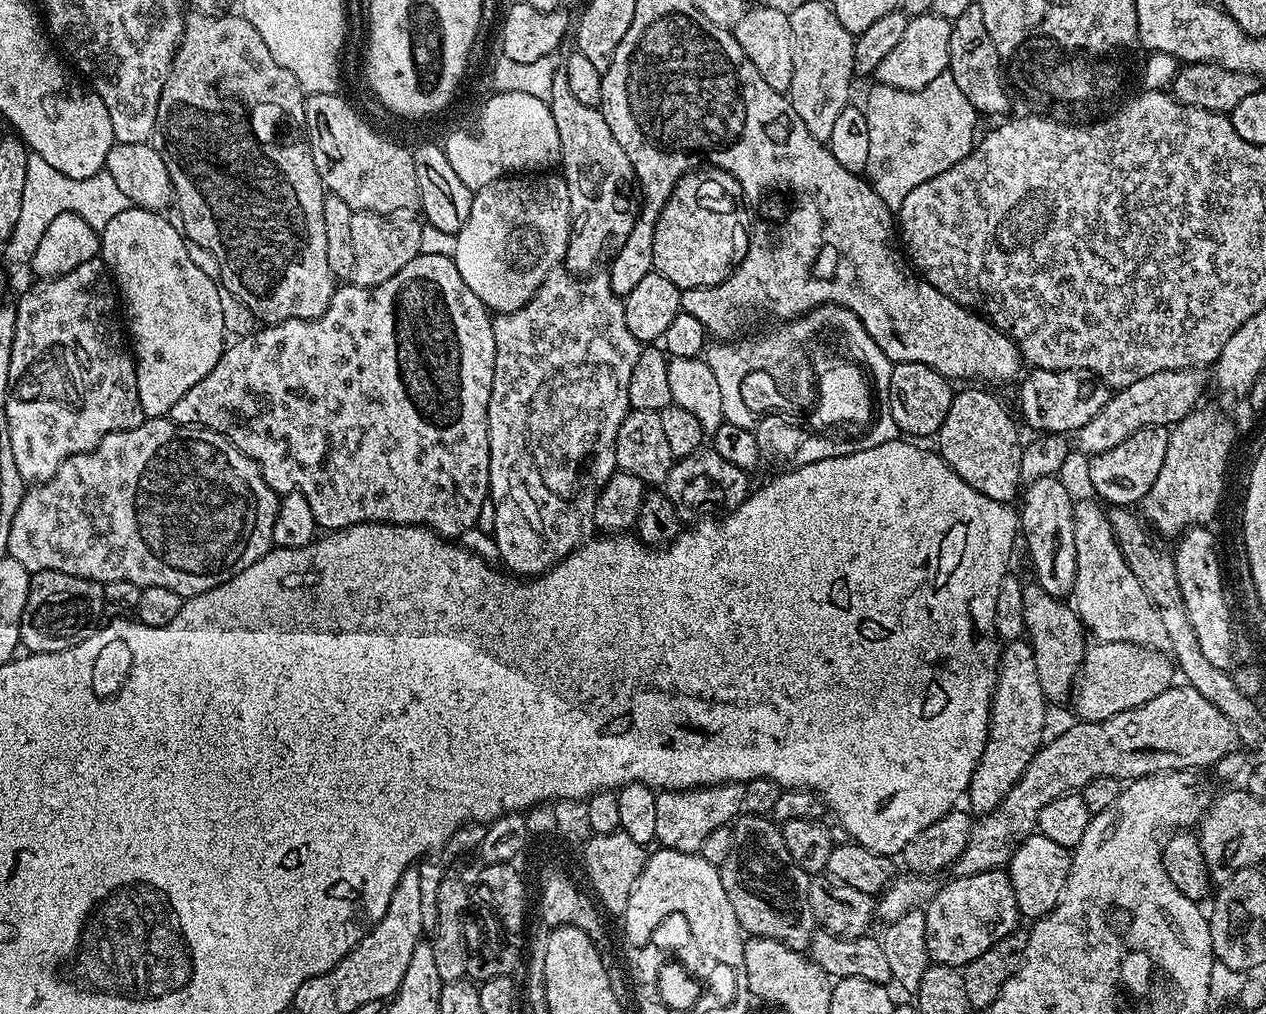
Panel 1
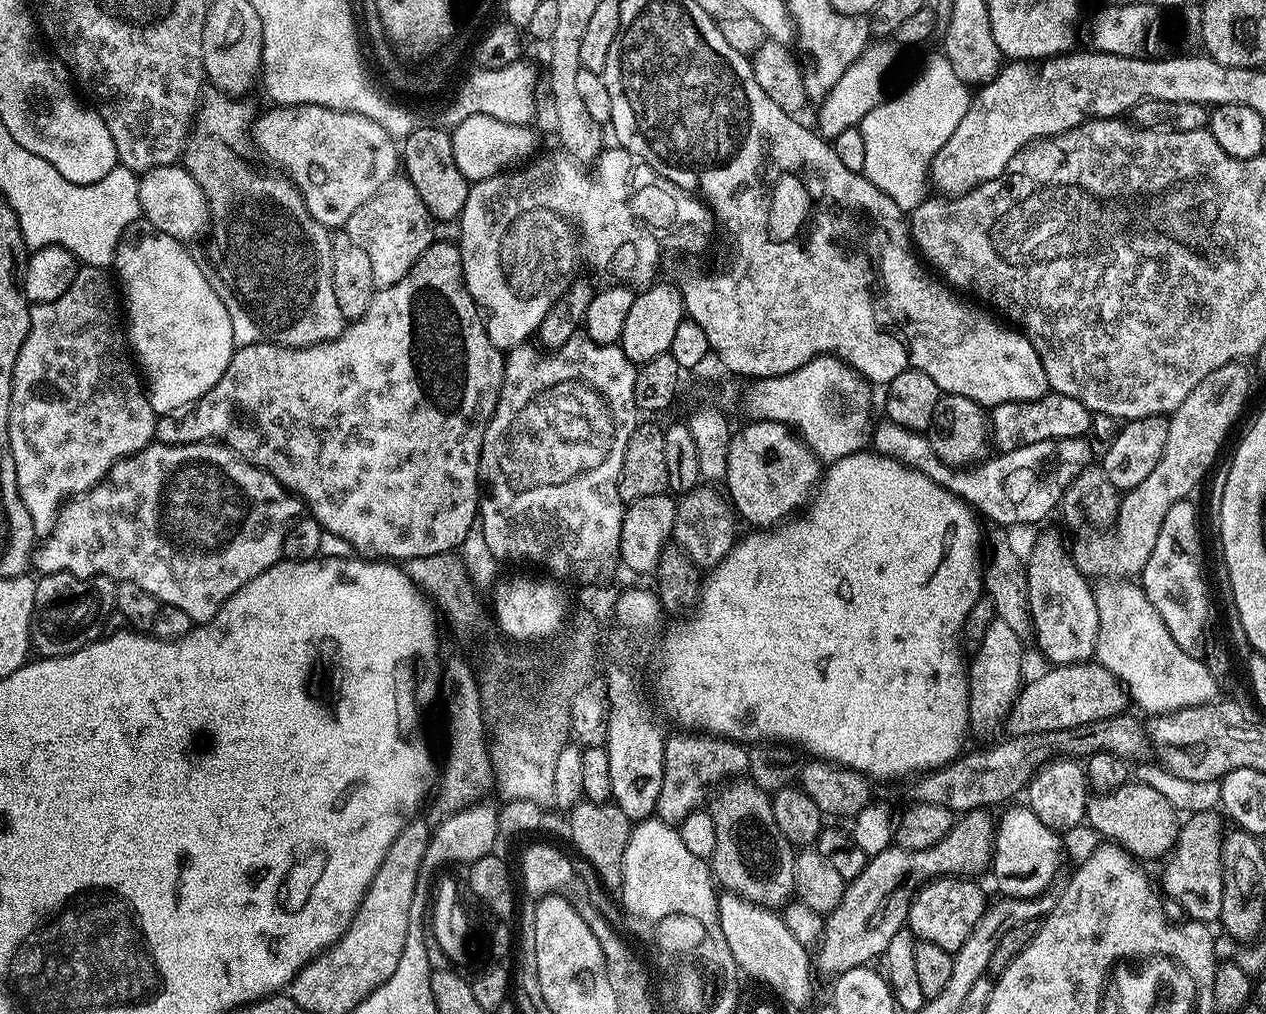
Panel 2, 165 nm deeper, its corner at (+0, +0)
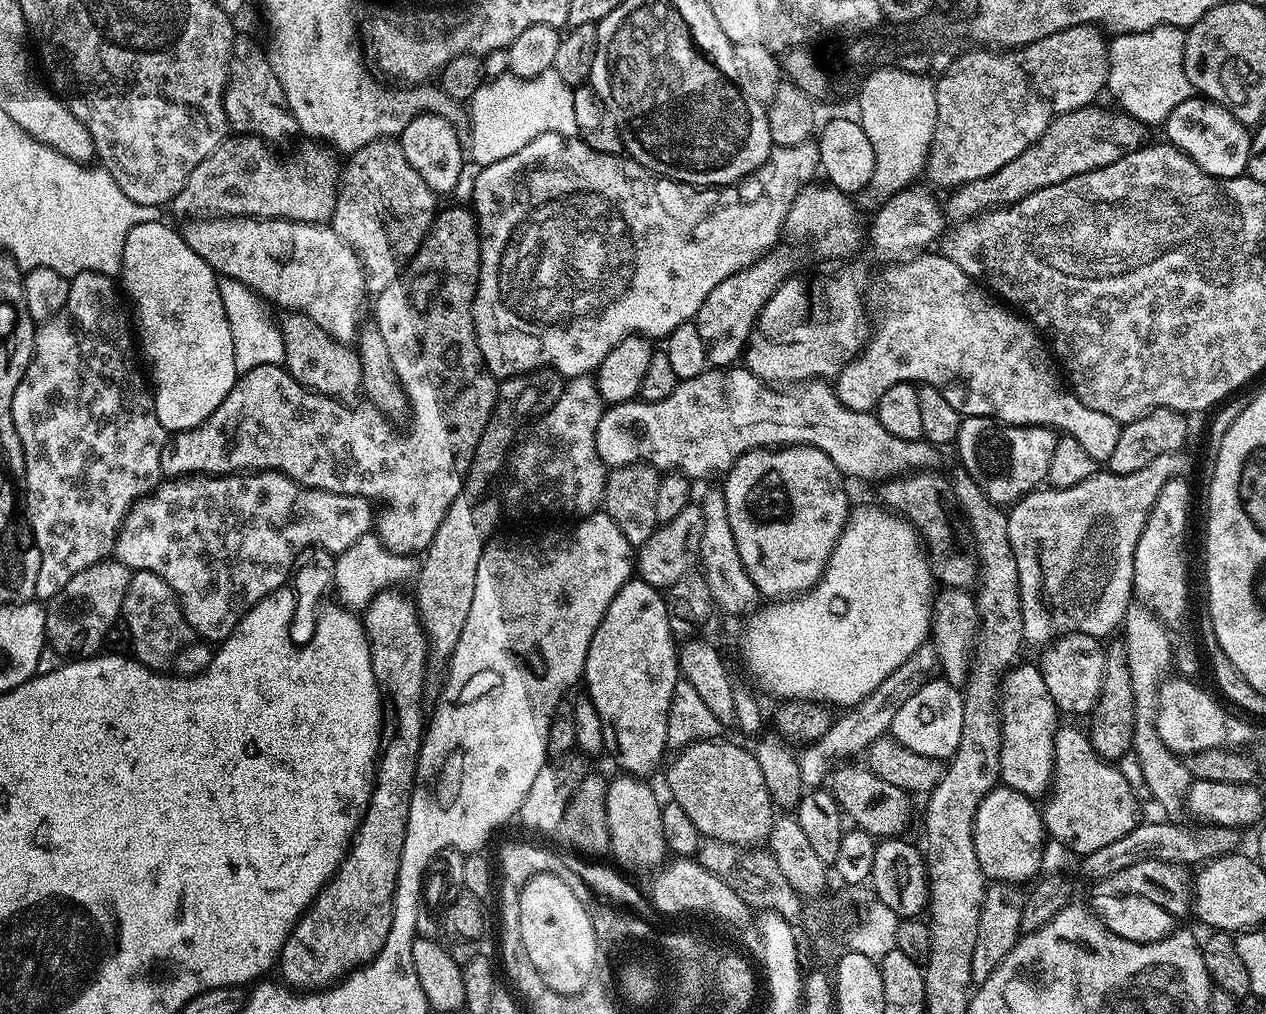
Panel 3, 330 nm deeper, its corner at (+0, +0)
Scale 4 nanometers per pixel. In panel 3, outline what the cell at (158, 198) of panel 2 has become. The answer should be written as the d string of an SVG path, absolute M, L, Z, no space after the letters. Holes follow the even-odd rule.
M218 215L211 218L192 218L187 223L182 228L185 242L190 250L194 250L194 254L198 254L212 267L213 272L240 280L258 297L265 301L273 300L284 308L282 310L297 310L308 316L318 322L318 326L322 326L322 330L326 330L335 340L355 341L362 322L360 307L364 304L364 296L366 297L364 267L356 257L356 251L327 223L299 224L293 220Z

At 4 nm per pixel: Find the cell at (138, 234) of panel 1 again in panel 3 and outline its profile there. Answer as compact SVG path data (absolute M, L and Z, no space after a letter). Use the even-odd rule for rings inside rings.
M163 219L142 222L142 226L134 226L134 230L126 234L118 280L122 285L123 295L127 299L129 296L136 303L134 332L138 337L146 368L148 363L147 371L150 373L150 384L156 397L158 422L162 422L165 433L175 434L197 428L202 421L210 418L210 414L218 410L222 398L226 398L226 394L230 394L230 390L236 385L238 373L230 326L227 324L222 298L219 297L217 273L198 254L194 254L194 250L190 250L177 229L175 232L170 225L164 223Z

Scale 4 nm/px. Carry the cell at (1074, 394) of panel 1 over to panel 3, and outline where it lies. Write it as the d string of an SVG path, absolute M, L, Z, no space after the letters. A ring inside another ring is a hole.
M966 416L960 421L954 448L960 451L967 476L974 478L993 502L1008 506L1047 481L1057 439L1057 433L1050 428L1039 428L1033 424L998 427L997 421L990 416Z

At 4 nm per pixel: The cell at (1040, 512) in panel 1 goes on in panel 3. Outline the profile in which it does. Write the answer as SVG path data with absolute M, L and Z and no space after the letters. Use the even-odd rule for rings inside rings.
M1065 632L1055 637L1041 651L1044 653L1041 654L1040 660L1038 659L1038 667L1046 682L1046 690L1050 690L1050 698L1061 713L1091 713L1102 690L1105 651L1105 645L1097 637L1081 632Z

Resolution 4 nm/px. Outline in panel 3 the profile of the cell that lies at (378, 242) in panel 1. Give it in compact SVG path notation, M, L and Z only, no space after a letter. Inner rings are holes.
M385 138L362 146L347 157L342 168L340 187L330 227L356 251L364 267L364 287L379 294L403 272L412 255L431 230L438 211L437 193L422 182L422 174L406 162L399 143Z

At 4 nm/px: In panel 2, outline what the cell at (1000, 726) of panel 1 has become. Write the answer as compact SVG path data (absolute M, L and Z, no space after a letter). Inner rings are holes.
M997 618L990 622L986 634L975 645L976 653L972 656L972 665L967 665L966 668L968 673L968 722L973 733L975 731L988 732L995 724L997 727L1011 710L1012 703L1016 701L1016 695L1020 693L1022 687L1020 675L1024 672L1024 652L1020 649L1020 643L1022 643L1022 637L1014 634L1014 630L1006 626L1006 622Z

